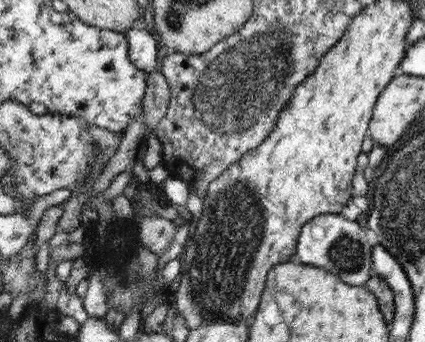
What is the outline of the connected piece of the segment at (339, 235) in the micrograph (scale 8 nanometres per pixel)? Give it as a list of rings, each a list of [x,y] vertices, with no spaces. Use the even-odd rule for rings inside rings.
[[[322,214],[306,223],[302,227],[297,254],[301,264],[326,269],[349,286],[361,286],[369,281],[373,262],[372,244],[358,222],[348,222],[341,215]]]

